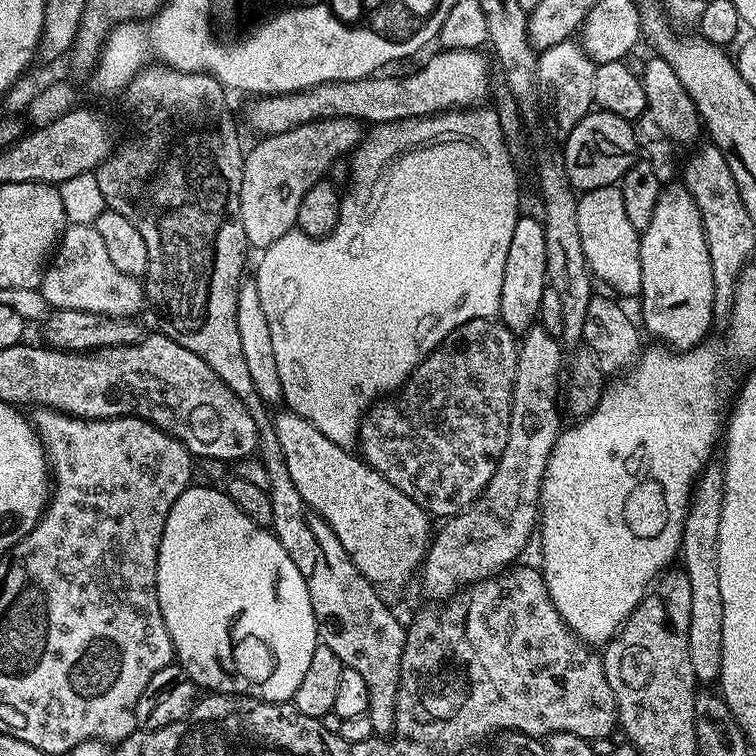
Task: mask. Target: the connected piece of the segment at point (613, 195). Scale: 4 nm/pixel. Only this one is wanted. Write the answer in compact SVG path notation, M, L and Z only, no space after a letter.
M602 186L583 193L578 199L578 234L582 238L582 254L586 254L588 270L597 281L609 284L617 297L639 297L642 286L640 233L634 230L626 215L619 187Z

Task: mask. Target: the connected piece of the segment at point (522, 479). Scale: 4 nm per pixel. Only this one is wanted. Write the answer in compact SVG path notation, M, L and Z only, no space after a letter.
M539 326L532 327L528 332L523 333L522 339L518 344L516 353L516 377L514 378L514 394L512 395L512 405L510 406L510 434L506 442L506 450L502 450L502 454L498 458L498 466L494 470L494 474L490 478L490 482L484 487L479 498L470 506L466 506L456 516L449 516L443 521L444 524L440 528L440 533L431 537L428 545L428 552L422 561L422 576L424 572L424 592L428 596L433 596L436 602L444 602L449 598L455 597L456 593L467 588L469 584L476 584L480 580L487 580L489 576L495 575L497 572L511 565L517 559L516 555L523 550L528 544L528 539L533 539L534 533L538 528L538 509L540 506L540 487L544 481L544 471L548 465L548 456L552 453L552 447L556 441L556 437L560 432L560 412L562 416L562 373L566 368L566 352L562 347L559 339L552 336Z

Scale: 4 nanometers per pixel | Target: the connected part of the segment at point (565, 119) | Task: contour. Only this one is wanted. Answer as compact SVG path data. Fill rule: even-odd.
M576 38L558 42L558 46L550 46L539 53L536 87L540 93L542 112L546 124L548 120L549 126L560 138L567 138L570 130L574 130L574 126L578 126L578 122L593 111L596 65Z

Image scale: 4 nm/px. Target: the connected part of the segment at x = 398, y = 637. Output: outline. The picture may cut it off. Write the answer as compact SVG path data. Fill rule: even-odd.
M167 66L142 69L129 82L126 97L137 122L144 127L144 137L121 152L120 149L113 151L101 162L95 171L98 187L102 189L107 211L122 214L122 218L130 218L138 234L142 234L142 242L146 242L146 296L150 304L160 311L168 337L186 346L186 350L198 354L198 358L202 358L202 362L206 362L206 366L210 366L210 370L214 370L214 374L218 374L218 378L222 378L222 382L226 382L226 386L230 386L230 390L234 390L234 394L238 394L238 398L242 398L250 410L260 435L258 460L269 475L266 494L272 507L271 531L275 532L278 542L282 542L286 554L294 558L294 566L298 566L302 578L306 578L306 590L310 590L310 606L314 606L319 643L330 646L345 668L358 670L358 674L362 674L362 679L370 689L370 726L377 737L384 738L396 727L396 695L406 628L384 605L385 597L361 574L358 566L354 566L346 550L342 550L342 542L338 542L334 530L330 530L328 523L314 509L306 506L302 494L298 494L294 482L290 482L290 470L286 470L286 458L282 458L282 446L278 446L278 436L274 434L273 417L264 401L258 398L254 381L250 379L250 370L246 370L246 357L242 355L242 341L238 338L238 286L246 276L244 251L250 248L240 221L245 149L240 148L236 124L224 109L224 95L224 85L207 74L180 72L177 68ZM196 84L200 87L201 102L208 104L201 116L196 113ZM199 120L204 124L216 124L216 132L196 132Z

